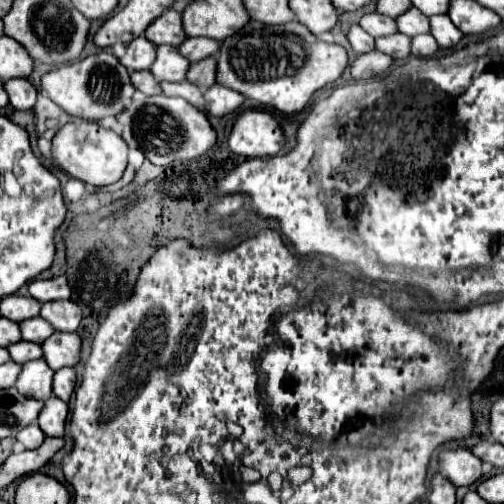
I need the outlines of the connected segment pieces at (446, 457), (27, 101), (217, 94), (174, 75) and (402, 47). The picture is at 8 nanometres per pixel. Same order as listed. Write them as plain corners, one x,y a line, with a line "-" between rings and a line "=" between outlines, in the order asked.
451,449
443,451
439,457
441,471
453,481
453,485
469,487
483,477
481,459
475,457
469,449
=
9,79
5,81
5,91
9,93
9,101
19,111
29,111
35,105
37,89
27,79
=
215,83
211,89
205,91
205,101
207,101
207,111
211,115
223,117
237,111
245,99
241,97
241,93
235,93
233,89
227,89
=
159,45
157,59
151,67
151,73
157,81
183,81
185,73
189,71
189,65
191,65
191,61
181,57
177,47
=
395,33
391,37
375,39
375,47
393,59
407,59
411,55
411,39
403,33

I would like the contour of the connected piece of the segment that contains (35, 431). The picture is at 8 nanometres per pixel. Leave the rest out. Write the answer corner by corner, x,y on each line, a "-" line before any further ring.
31,423
25,429
21,429
21,433
17,433
17,439
27,449
37,449
37,445
41,445
41,441
45,441
45,433
39,429
37,423

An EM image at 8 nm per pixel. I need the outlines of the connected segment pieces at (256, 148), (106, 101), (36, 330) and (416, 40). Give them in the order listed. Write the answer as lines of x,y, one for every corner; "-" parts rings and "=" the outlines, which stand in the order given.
243,111
235,121
229,147
243,157
271,157
281,151
285,143
279,121
267,111
=
105,51
45,73
41,85
53,103
57,103
69,115
81,117
85,121
99,121
109,115
119,115
125,109
125,101
129,103
135,93
127,69
119,63
117,57
=
33,317
21,323
21,335
25,341
31,341
31,343
41,345
41,341
45,341
45,337
51,337
53,333
55,329
43,317
=
417,35
413,37
413,55
415,57
431,57
439,51
437,41
431,35

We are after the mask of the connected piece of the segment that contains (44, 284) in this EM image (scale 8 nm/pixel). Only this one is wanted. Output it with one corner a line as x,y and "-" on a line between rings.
55,277
55,279
35,279
29,283
29,295
35,297
41,303
53,301
53,299
69,299
71,289
67,285
67,277

